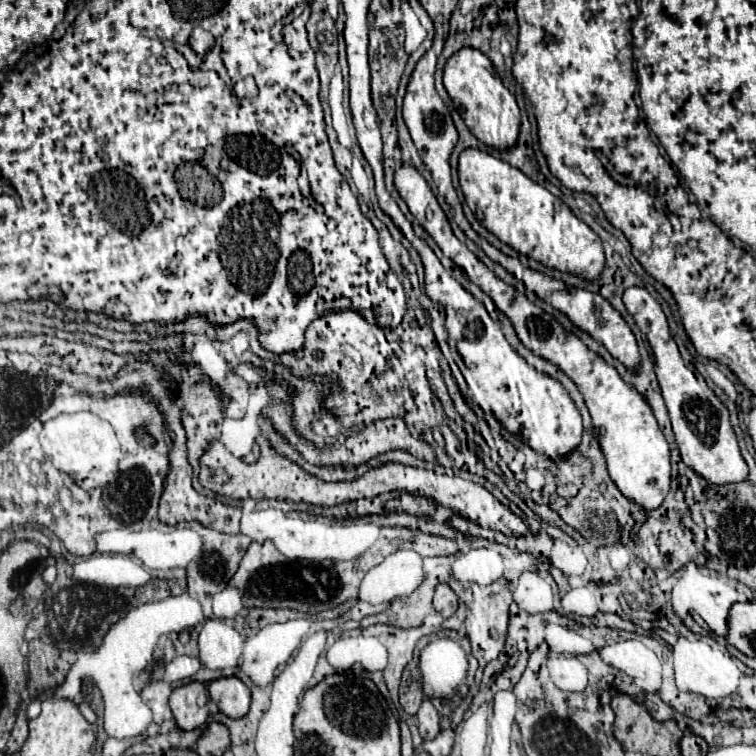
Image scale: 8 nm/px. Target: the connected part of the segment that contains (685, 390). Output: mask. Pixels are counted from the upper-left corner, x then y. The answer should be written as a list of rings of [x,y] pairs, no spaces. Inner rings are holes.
[[[639,286],[627,288],[623,294],[623,302],[627,310],[633,314],[637,326],[641,328],[641,332],[645,334],[653,350],[655,374],[657,374],[657,380],[669,410],[669,418],[673,424],[673,432],[675,432],[683,462],[713,484],[745,480],[749,474],[749,468],[739,452],[737,436],[729,422],[729,410],[707,386],[703,376],[687,368],[675,340],[669,334],[669,324],[661,310],[661,304],[645,288],[639,288]]]

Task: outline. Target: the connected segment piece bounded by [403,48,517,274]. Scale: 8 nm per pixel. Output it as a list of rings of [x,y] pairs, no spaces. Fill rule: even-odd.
[[[429,48],[429,50],[421,56],[421,60],[417,62],[417,66],[415,66],[415,70],[413,70],[411,78],[409,78],[407,92],[405,92],[405,98],[403,98],[403,120],[405,120],[405,124],[407,124],[409,132],[411,132],[411,138],[413,138],[415,146],[417,146],[417,150],[419,150],[419,154],[421,154],[421,158],[423,158],[427,170],[431,172],[431,176],[433,176],[433,180],[435,180],[439,192],[445,196],[445,200],[447,200],[447,204],[449,204],[449,208],[451,208],[451,214],[453,214],[453,220],[457,222],[457,226],[459,226],[477,246],[481,246],[483,252],[485,252],[491,260],[499,262],[505,270],[509,270],[511,274],[515,274],[515,262],[517,262],[517,260],[511,258],[511,256],[505,256],[503,252],[499,252],[495,246],[491,246],[485,238],[481,238],[481,236],[471,228],[471,224],[467,222],[467,218],[465,218],[465,214],[463,214],[463,208],[461,208],[461,202],[459,202],[459,198],[457,198],[457,192],[455,192],[455,188],[453,188],[453,184],[451,184],[449,156],[451,156],[453,146],[457,144],[457,130],[455,130],[455,126],[453,126],[453,120],[451,120],[451,114],[449,114],[447,106],[443,104],[443,100],[439,98],[439,94],[437,94],[437,90],[435,90],[435,84],[433,84],[435,64],[437,64],[437,54],[435,54],[433,48]]]

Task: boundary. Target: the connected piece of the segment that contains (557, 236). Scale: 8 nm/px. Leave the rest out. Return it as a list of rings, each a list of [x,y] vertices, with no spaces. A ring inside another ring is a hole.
[[[465,148],[459,156],[459,184],[469,208],[477,218],[481,216],[481,224],[501,242],[545,266],[573,272],[587,280],[601,274],[605,266],[601,238],[579,220],[563,200],[527,178],[519,168],[513,168],[489,152]]]

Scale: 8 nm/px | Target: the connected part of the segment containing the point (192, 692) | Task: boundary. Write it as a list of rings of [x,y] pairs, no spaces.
[[[189,682],[171,692],[169,706],[181,730],[195,730],[207,722],[209,704],[207,688],[201,682]]]

